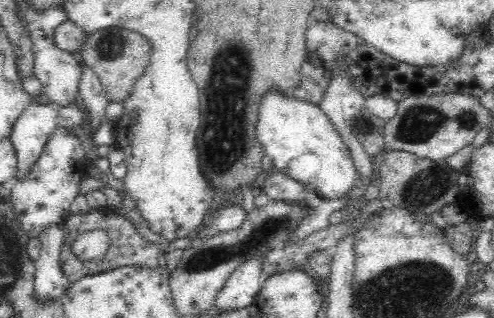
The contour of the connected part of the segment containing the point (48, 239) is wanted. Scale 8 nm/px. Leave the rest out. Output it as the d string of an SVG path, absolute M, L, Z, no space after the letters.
M51 223L40 235L39 257L35 261L35 275L33 275L35 296L39 300L49 298L55 301L70 286L70 281L65 277L59 263L63 237L61 224L58 223Z

